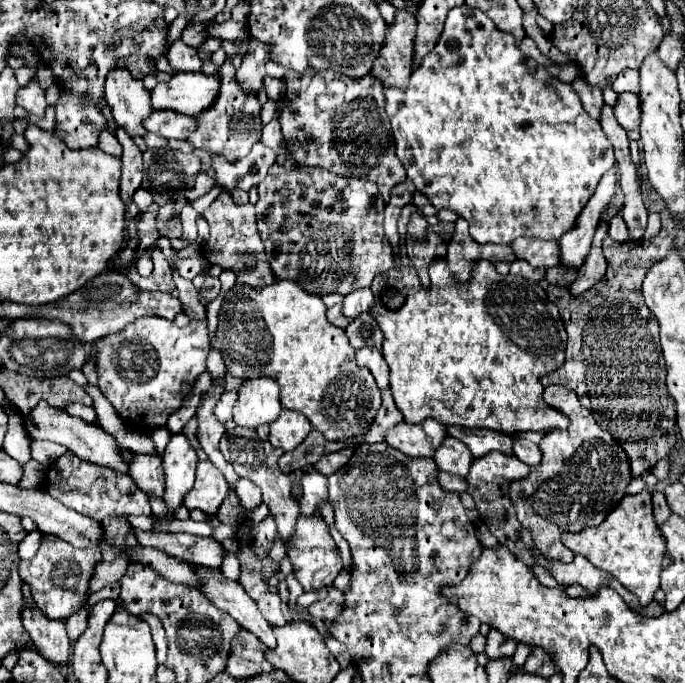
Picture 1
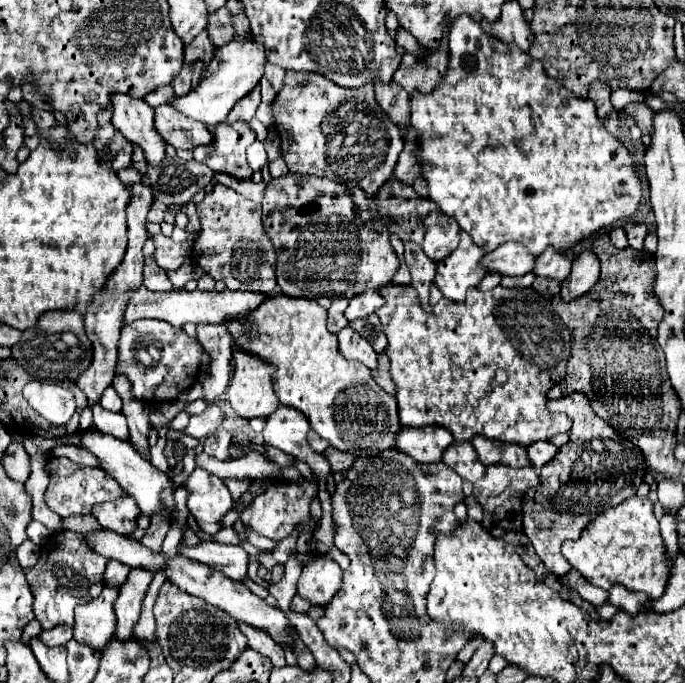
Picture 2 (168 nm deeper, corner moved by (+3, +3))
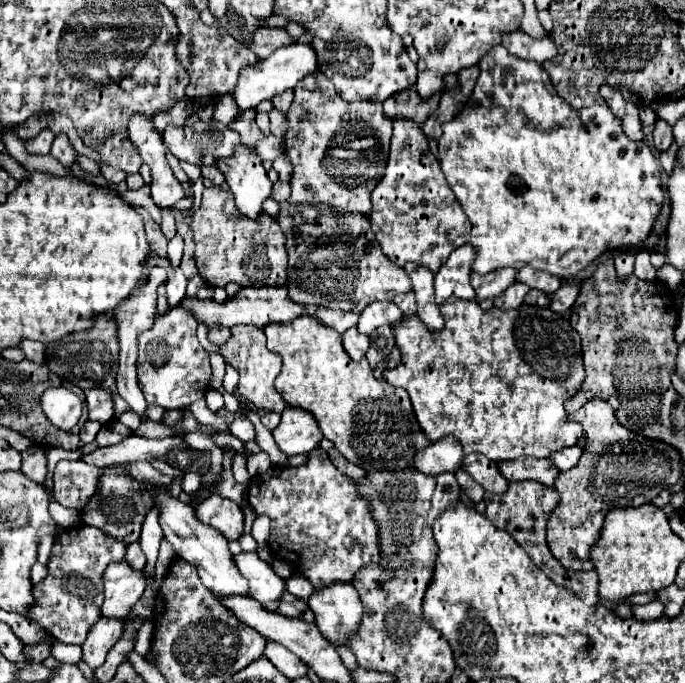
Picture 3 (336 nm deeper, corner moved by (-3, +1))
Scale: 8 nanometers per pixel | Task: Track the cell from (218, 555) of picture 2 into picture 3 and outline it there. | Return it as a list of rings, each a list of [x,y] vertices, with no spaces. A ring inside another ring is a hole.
[[[240,552],[238,556],[234,556],[234,562],[240,574],[248,580],[250,596],[256,598],[260,604],[278,600],[286,590],[284,580],[274,574],[270,564],[266,564],[258,556],[258,552]]]

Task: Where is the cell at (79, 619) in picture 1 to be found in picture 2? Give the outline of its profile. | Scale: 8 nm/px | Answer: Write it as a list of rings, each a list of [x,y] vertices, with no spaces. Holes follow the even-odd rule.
[[[56,626],[56,628],[44,630],[44,632],[40,634],[40,640],[42,640],[48,648],[64,646],[70,638],[72,638],[72,628],[70,628],[70,626]]]

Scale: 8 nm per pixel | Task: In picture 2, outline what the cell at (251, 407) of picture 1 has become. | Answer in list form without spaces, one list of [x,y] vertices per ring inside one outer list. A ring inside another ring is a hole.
[[[232,346],[234,352],[234,374],[228,386],[228,398],[234,408],[234,412],[242,418],[256,418],[256,416],[270,416],[278,406],[278,396],[272,390],[272,374],[276,372],[274,364],[268,364],[266,360],[260,360],[258,356],[252,356],[250,352],[244,352],[236,346]]]

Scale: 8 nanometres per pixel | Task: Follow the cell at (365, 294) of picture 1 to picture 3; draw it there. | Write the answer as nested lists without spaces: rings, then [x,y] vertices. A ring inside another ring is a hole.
[[[372,302],[362,310],[358,320],[358,330],[362,334],[372,334],[378,326],[392,324],[400,318],[402,318],[402,312],[394,302]]]

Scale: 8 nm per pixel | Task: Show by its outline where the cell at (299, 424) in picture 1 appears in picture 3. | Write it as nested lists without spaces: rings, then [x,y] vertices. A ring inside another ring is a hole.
[[[292,406],[282,412],[282,420],[272,430],[272,434],[278,448],[288,456],[312,452],[322,440],[322,432],[318,430],[314,416],[302,408]]]

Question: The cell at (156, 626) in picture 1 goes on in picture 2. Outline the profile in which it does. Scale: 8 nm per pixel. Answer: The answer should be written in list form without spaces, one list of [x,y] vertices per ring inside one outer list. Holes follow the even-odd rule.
[[[160,572],[154,576],[148,592],[146,592],[146,598],[144,598],[144,604],[142,604],[142,614],[140,614],[140,620],[134,628],[134,634],[136,636],[144,636],[148,634],[148,640],[154,640],[154,614],[152,614],[152,608],[154,608],[154,602],[156,602],[156,596],[158,596],[158,590],[160,586],[164,584],[166,576],[160,576]]]

